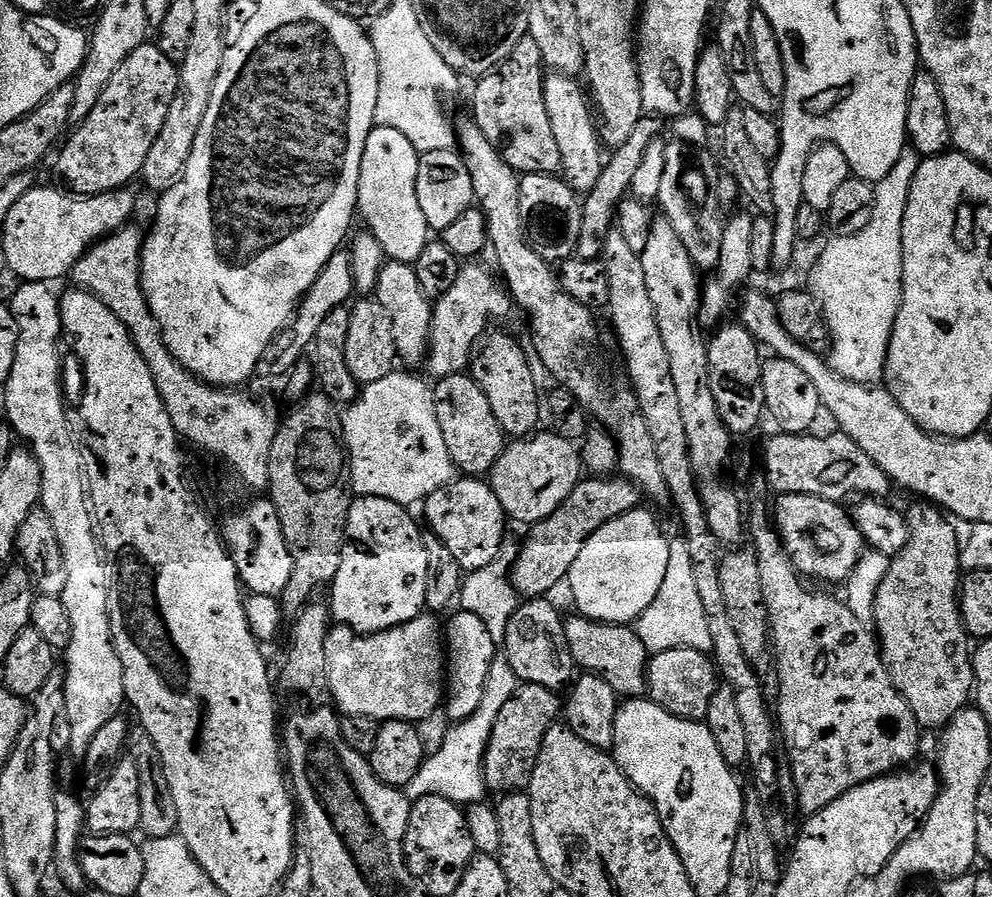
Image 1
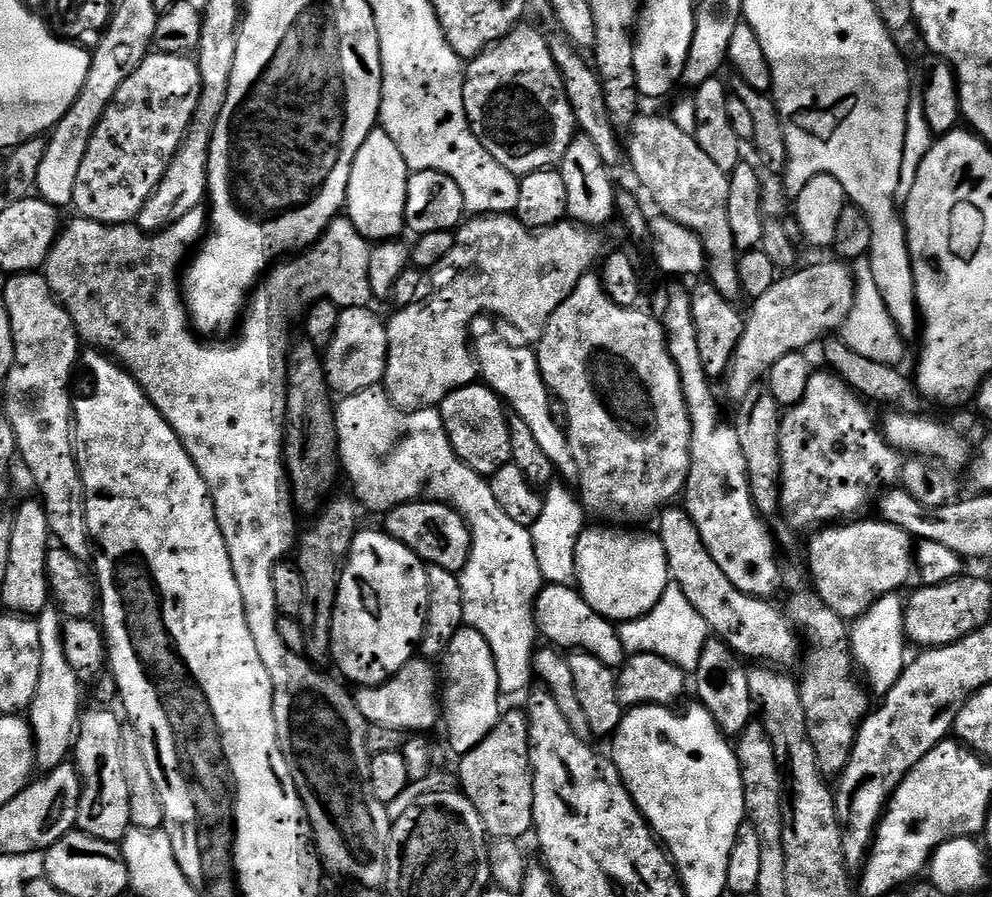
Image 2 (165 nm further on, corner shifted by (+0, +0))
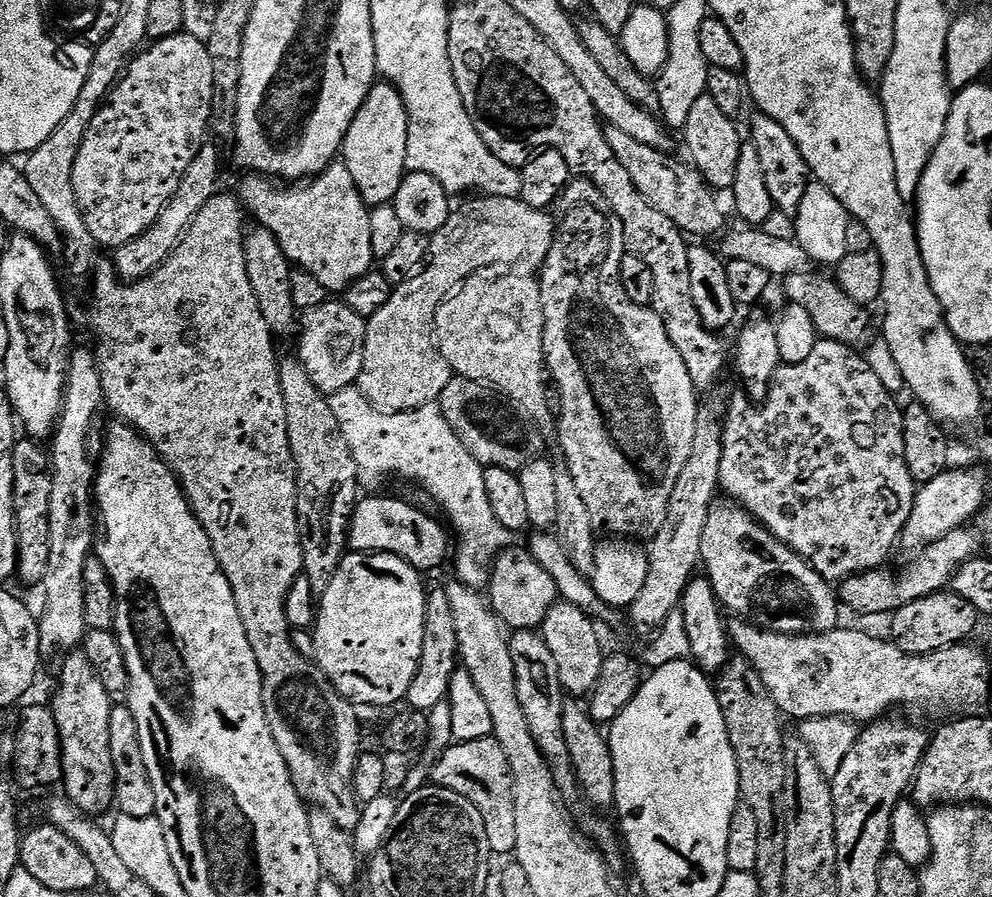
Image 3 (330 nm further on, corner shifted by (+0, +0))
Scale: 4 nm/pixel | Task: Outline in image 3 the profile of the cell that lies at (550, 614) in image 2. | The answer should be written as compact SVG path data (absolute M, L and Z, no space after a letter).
M513 546L496 557L496 563L490 569L486 596L501 625L517 632L539 629L546 614L558 603L554 578L538 566L531 551L524 549L523 552L519 546Z

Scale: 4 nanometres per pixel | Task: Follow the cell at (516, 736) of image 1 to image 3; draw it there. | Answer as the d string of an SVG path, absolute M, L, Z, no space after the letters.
M490 735L477 741L453 742L431 765L430 780L435 787L454 790L462 794L482 814L482 826L486 826L488 851L493 857L511 857L518 842L516 815L514 814L514 786L512 771L496 737Z

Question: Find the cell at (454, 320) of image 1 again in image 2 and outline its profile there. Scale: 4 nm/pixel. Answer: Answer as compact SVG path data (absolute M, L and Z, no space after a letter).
M476 214L473 215L471 218L465 219L463 223L461 223L460 227L455 229L454 235L456 237L456 241L454 242L454 246L450 250L448 254L439 262L436 263L435 268L431 269L430 276L432 276L432 281L427 281L426 284L426 291L421 295L416 301L414 301L412 304L405 304L403 307L401 307L399 310L396 310L396 313L393 314L392 320L389 319L387 321L388 325L388 357L386 358L386 370L384 371L384 379L382 381L383 387L386 389L389 398L391 398L392 403L396 405L397 408L405 409L409 412L417 412L420 408L436 408L439 406L444 399L448 397L449 394L452 393L452 389L454 388L461 388L462 386L466 386L467 384L474 384L477 383L478 380L478 365L476 363L476 358L474 355L474 348L473 345L470 343L470 336L468 340L468 327L472 324L472 319L475 318L475 316L480 316L483 314L483 312L493 312L496 316L505 316L506 319L512 320L512 324L514 327L517 328L518 331L521 332L524 336L529 336L530 339L532 339L532 342L539 341L540 336L544 333L544 328L548 324L549 318L554 314L554 310L558 310L558 306L562 306L562 302L566 300L566 298L571 294L571 292L574 290L574 286L578 284L580 279L583 278L583 276L587 275L593 268L591 268L592 263L599 261L602 256L602 251L600 252L600 236L598 233L599 231L593 230L591 227L585 226L583 224L576 223L575 220L571 218L565 218L563 220L560 220L556 224L551 224L549 228L528 228L521 222L521 220L516 219L515 215L512 214Z

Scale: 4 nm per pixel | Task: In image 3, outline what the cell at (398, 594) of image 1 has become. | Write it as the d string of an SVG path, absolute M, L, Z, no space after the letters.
M349 551L344 561L338 566L338 574L330 582L324 596L319 597L316 623L312 637L314 638L314 650L316 655L314 663L326 674L328 681L336 687L338 694L345 696L354 706L365 704L368 708L388 708L407 697L410 690L410 682L414 682L418 662L422 658L422 638L424 637L424 619L426 618L426 584L423 584L421 573L411 568L402 558L391 556L385 552L354 552Z

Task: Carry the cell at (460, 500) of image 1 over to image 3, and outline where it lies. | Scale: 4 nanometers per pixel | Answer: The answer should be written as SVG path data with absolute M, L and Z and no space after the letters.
M368 494L363 497L357 503L356 509L354 510L354 514L352 515L352 521L350 522L350 526L348 527L348 547L351 549L351 551L354 552L385 552L386 554L390 554L391 556L397 556L398 558L402 558L406 561L407 564L410 565L411 568L416 569L417 572L421 574L427 574L427 572L432 572L435 570L435 568L440 568L444 564L444 559L449 559L450 556L450 548L448 552L448 536L450 540L450 534L449 531L445 528L445 525L441 523L439 524L438 521L435 520L434 517L431 516L428 512L423 512L420 508L415 508L412 504L407 504L404 500L399 500L396 496L380 496L384 494Z

